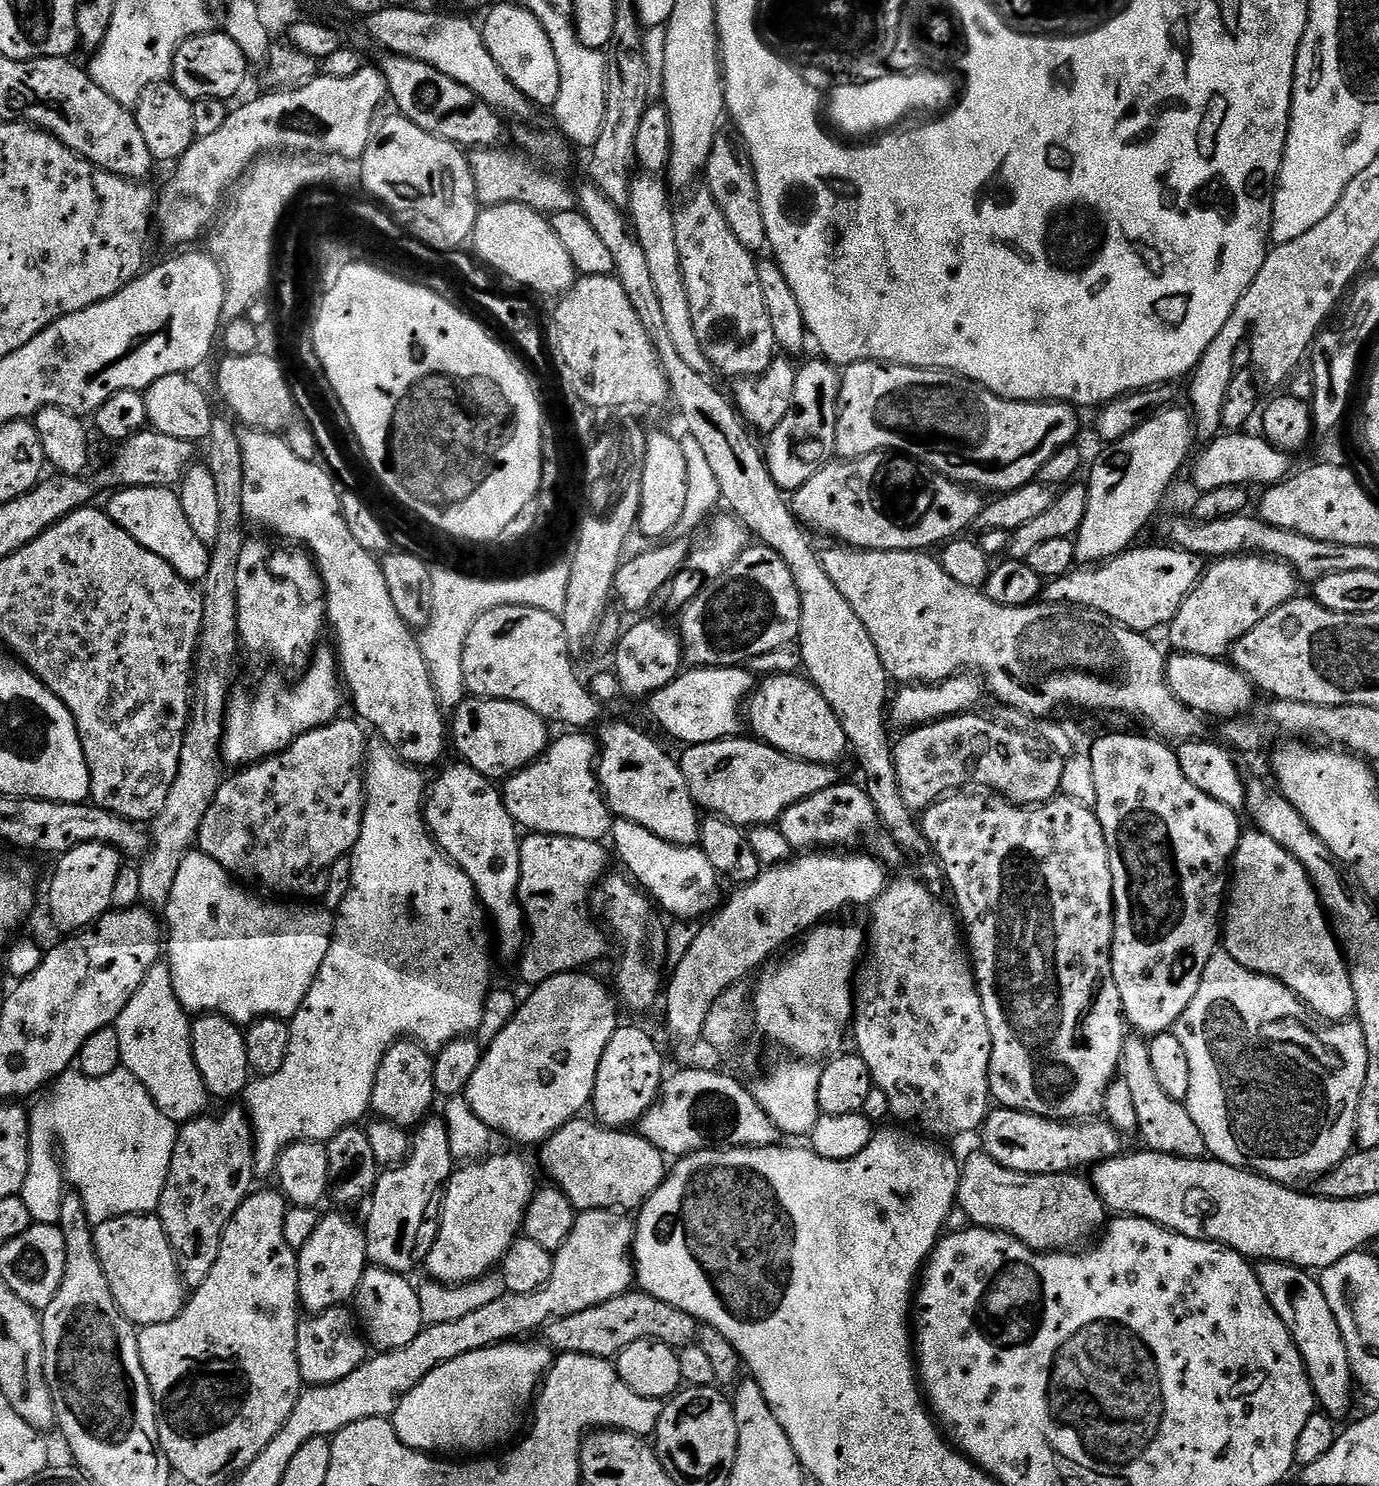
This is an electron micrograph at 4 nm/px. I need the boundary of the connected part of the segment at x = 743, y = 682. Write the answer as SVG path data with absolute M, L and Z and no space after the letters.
M744 666L730 668L689 667L687 670L681 671L680 675L672 679L666 686L651 693L647 697L646 703L648 703L649 710L652 711L653 718L660 723L661 730L669 732L674 739L681 740L681 745L691 746L723 740L725 736L731 736L741 731L742 709L754 688L754 680L752 682L752 676L746 669L747 667Z

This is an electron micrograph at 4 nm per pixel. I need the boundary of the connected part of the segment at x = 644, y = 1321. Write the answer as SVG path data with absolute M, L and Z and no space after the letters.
M629 1290L618 1294L618 1298L610 1298L610 1302L590 1306L590 1310L551 1320L542 1335L548 1347L557 1353L586 1354L612 1360L626 1350L626 1346L643 1340L657 1340L679 1350L695 1341L697 1331L698 1321L686 1314L686 1310L678 1310L678 1306L670 1306L670 1302L662 1302L649 1292Z

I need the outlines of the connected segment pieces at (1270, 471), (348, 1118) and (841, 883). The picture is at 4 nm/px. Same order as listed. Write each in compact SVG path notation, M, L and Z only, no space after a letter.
M1229 431L1217 435L1203 445L1204 449L1195 457L1192 468L1192 484L1197 493L1218 490L1222 486L1271 486L1280 483L1289 475L1289 453L1281 452L1263 435L1244 436L1243 431Z
M376 742L369 747L364 766L362 834L358 834L358 842L352 847L350 853L352 885L335 917L332 945L322 962L319 974L316 975L316 980L310 986L310 990L302 1002L302 1006L296 1011L295 1016L291 1017L288 1024L290 1050L286 1054L286 1062L282 1062L282 1070L278 1070L278 1074L256 1076L242 1093L248 1119L252 1121L252 1134L256 1149L255 1171L257 1173L275 1173L276 1163L282 1150L286 1150L286 1146L290 1146L294 1142L299 1140L327 1142L331 1136L338 1134L338 1130L359 1125L360 1119L366 1114L369 1115L372 1106L372 1091L374 1090L374 1078L378 1074L378 1066L388 1047L396 1043L397 1040L414 1038L416 1043L423 1044L425 1048L438 1050L459 1036L475 1033L482 1022L484 1003L492 984L490 983L492 968L488 965L488 940L484 937L485 913L482 911L480 897L476 895L474 882L436 844L424 822L422 805L425 802L426 781L424 782L423 774L425 773L419 767L404 763L387 744Z
M812 850L807 854L793 855L782 864L765 867L758 878L754 878L749 884L739 885L735 889L736 893L728 901L725 899L722 907L699 925L700 933L693 938L692 945L685 950L676 969L673 972L671 969L670 979L666 984L668 1028L678 1043L701 1043L706 1018L717 998L726 989L737 985L743 976L752 971L755 973L761 966L767 965L773 959L771 956L775 954L776 948L783 944L791 945L801 934L835 917L832 915L846 904L871 906L878 899L890 883L889 869L871 854L852 851L856 850Z

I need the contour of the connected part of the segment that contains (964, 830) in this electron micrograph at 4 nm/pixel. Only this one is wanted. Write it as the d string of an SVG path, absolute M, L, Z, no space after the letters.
M960 790L955 794L945 794L938 800L932 801L927 808L923 809L918 823L923 839L928 840L936 847L935 859L938 861L943 879L948 880L952 887L952 896L956 899L955 907L958 909L959 917L966 927L966 942L970 947L970 959L974 965L976 983L982 998L982 1010L986 1010L986 1026L990 1026L990 1038L992 1039L992 1053L990 1054L990 1070L988 1071L988 1081L990 1082L990 1096L993 1101L1001 1108L1016 1108L1020 1112L1032 1112L1035 1116L1045 1116L1047 1120L1058 1120L1061 1122L1084 1122L1089 1118L1095 1117L1104 1111L1104 1095L1111 1086L1114 1077L1117 1075L1120 1066L1120 1055L1124 1049L1124 1038L1126 1035L1126 1021L1124 1018L1124 1007L1118 994L1118 986L1114 982L1114 970L1112 969L1112 943L1114 942L1114 902L1112 901L1112 875L1110 874L1110 862L1108 861L1108 851L1106 850L1106 838L1104 837L1104 827L1098 822L1095 811L1088 808L1085 804L1079 804L1077 800L1063 794L1048 800L1045 804L1034 804L1025 806L1013 804L1006 797L999 795L991 790Z

